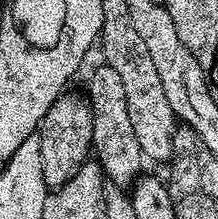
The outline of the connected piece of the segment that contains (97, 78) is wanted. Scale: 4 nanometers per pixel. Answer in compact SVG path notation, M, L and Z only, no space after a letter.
M104 63L98 65L98 69L89 77L89 93L87 92L89 110L93 112L92 152L97 164L101 166L102 174L112 184L129 187L138 180L142 172L143 154L139 139L135 139L135 130L131 128L131 114L127 112L127 95L123 92L119 71Z

